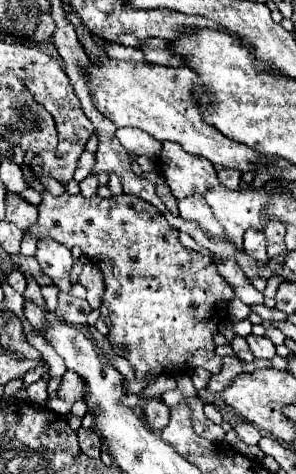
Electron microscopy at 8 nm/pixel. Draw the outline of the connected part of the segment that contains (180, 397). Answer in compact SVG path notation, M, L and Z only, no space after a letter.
M175 388L175 390L169 390L169 392L165 392L163 396L161 396L161 400L169 406L169 408L173 408L175 404L187 404L189 402L189 398L179 390L179 388Z

